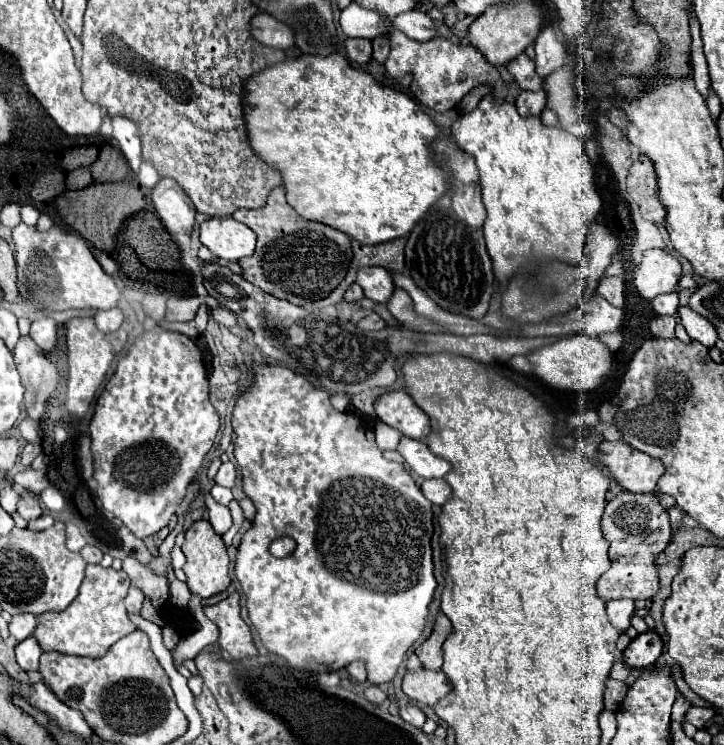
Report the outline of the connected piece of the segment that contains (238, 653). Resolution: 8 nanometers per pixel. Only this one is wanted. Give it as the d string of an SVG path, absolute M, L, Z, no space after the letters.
M232 593L224 601L204 607L204 615L218 627L218 645L232 659L258 657L252 633L240 617L240 595Z

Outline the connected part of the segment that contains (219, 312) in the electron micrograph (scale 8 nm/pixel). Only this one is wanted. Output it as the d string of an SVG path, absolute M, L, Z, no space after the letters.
M224 307L212 309L212 317L214 317L220 325L224 325L224 327L234 327L234 325L236 325L236 317L234 317L228 309L224 309Z

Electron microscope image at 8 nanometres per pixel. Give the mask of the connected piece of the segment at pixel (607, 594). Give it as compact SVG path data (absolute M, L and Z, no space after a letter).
M624 491L616 495L604 509L602 515L602 533L610 543L610 563L612 567L600 577L598 593L604 601L614 597L630 599L652 599L658 593L658 571L654 559L668 547L672 537L672 527L666 507L660 505L660 499L652 493L640 495Z

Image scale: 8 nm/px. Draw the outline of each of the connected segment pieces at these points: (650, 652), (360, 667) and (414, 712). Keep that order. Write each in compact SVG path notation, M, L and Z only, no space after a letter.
M648 629L646 633L640 633L630 641L622 657L630 667L646 667L658 661L658 657L662 655L662 649L664 649L662 637L656 631Z
M352 661L346 669L348 669L348 673L350 673L354 679L358 679L360 683L366 681L366 665L364 665L362 661Z
M404 705L400 707L400 717L408 723L412 723L414 727L422 727L426 721L426 715L416 707L416 705Z

